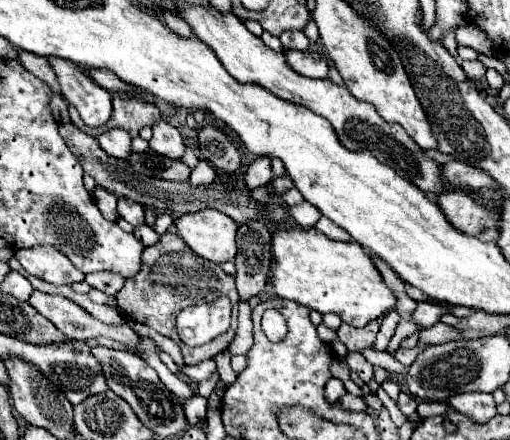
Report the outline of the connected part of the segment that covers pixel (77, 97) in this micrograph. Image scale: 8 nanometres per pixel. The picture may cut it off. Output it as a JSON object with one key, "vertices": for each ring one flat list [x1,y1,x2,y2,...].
{"vertices":[[50,57,52,69,56,71,64,99,74,105,88,127,104,125,112,115,112,95,98,87,78,65]]}

